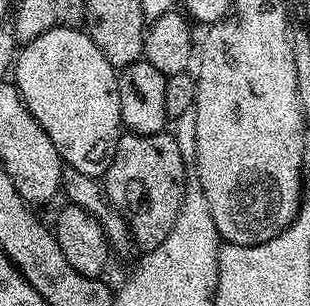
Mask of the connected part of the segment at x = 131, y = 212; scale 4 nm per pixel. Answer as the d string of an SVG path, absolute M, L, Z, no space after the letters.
M163 130L156 134L126 132L118 137L118 149L104 177L104 191L111 207L127 224L131 241L135 245L139 244L143 253L156 250L156 246L160 246L160 242L164 242L164 238L168 238L168 233L172 231L172 226L176 223L176 214L180 214L180 202L184 198L186 169L180 146L176 146L169 131Z

